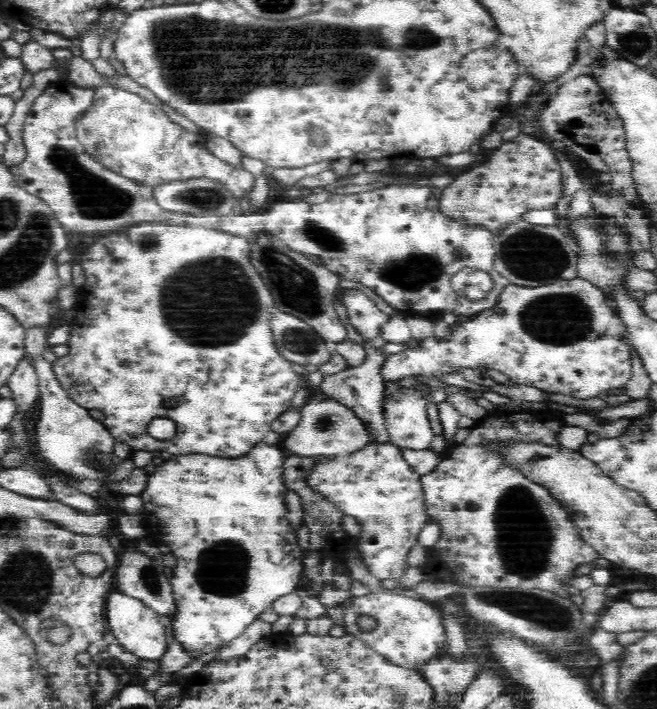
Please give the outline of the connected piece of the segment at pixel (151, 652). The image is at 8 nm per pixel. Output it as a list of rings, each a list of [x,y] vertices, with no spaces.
[[[112,593],[106,605],[106,617],[109,630],[114,637],[140,659],[158,661],[168,654],[170,635],[156,611],[148,608],[141,600],[122,593]]]

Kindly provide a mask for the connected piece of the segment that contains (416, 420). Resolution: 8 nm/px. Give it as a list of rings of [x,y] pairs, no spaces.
[[[423,383],[410,387],[393,385],[392,388],[387,388],[385,385],[384,396],[382,396],[382,414],[394,445],[408,449],[429,449],[435,435],[428,417],[428,404],[437,389]]]

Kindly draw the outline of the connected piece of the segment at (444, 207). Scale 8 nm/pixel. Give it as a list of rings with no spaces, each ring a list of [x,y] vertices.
[[[519,134],[513,141],[504,142],[500,148],[494,149],[486,164],[474,167],[466,174],[458,175],[450,186],[438,194],[440,213],[454,218],[464,225],[484,228],[497,235],[503,232],[508,225],[518,223],[523,213],[535,209],[550,209],[552,204],[560,198],[561,168],[553,155],[553,150],[541,140],[532,135]]]

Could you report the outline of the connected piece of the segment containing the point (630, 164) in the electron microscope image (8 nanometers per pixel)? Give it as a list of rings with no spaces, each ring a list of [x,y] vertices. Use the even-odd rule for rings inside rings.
[[[588,70],[585,74],[566,81],[557,90],[556,97],[548,102],[540,114],[540,125],[552,141],[562,142],[570,152],[582,156],[592,168],[610,172],[614,176],[612,184],[622,188],[622,193],[633,200],[630,203],[632,206],[639,207],[634,203],[634,162],[628,153],[625,120],[617,113],[603,84]]]

